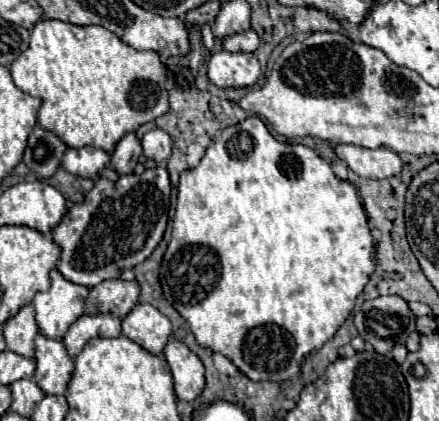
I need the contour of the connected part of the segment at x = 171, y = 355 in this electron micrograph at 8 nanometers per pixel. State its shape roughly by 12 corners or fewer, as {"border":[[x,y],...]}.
{"border":[[171,340],[165,358],[175,394],[191,402],[205,388],[205,368],[185,342]]}

